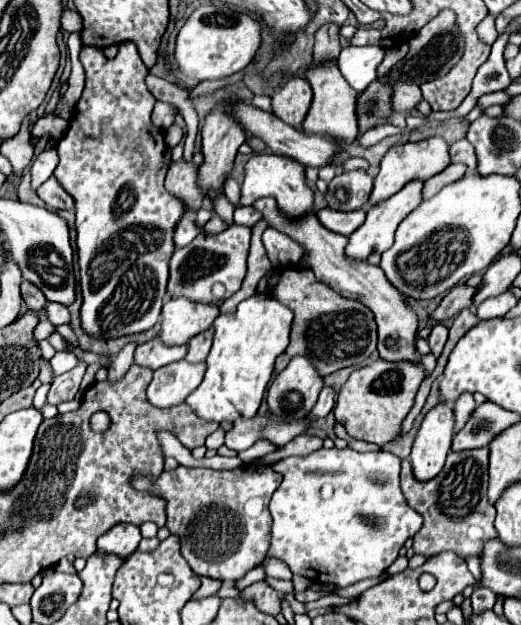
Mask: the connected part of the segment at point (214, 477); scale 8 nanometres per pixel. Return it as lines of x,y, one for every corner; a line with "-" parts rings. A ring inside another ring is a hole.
243,465
231,471
211,471
207,467
189,469
177,467
163,471
159,477
137,473
133,477
133,489
165,499
167,529
181,541
181,555
189,567
209,579
237,581
253,567
261,565
265,551
269,549
269,509
267,503
281,483
271,467
-
253,497
261,497
265,507
257,517
245,513
245,503

